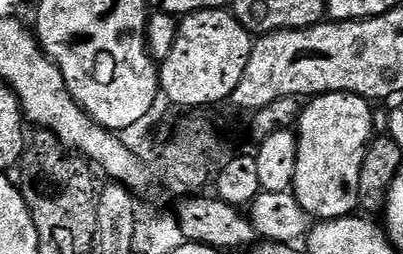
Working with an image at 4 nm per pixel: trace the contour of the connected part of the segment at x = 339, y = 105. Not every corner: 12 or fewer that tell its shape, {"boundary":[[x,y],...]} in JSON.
{"boundary":[[317,95],[299,112],[293,194],[312,220],[359,207],[373,107]]}

